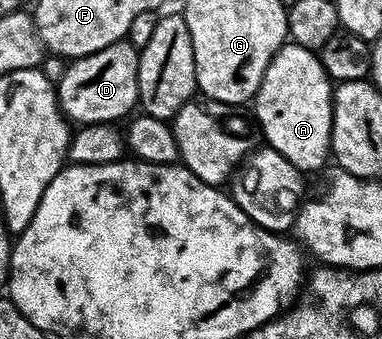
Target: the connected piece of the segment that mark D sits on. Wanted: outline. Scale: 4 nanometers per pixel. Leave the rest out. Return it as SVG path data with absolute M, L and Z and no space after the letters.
M127 39L115 41L102 51L75 58L58 83L60 109L64 116L77 126L116 123L121 120L119 117L127 118L133 112L131 109L137 108L140 99L139 66L140 54Z

